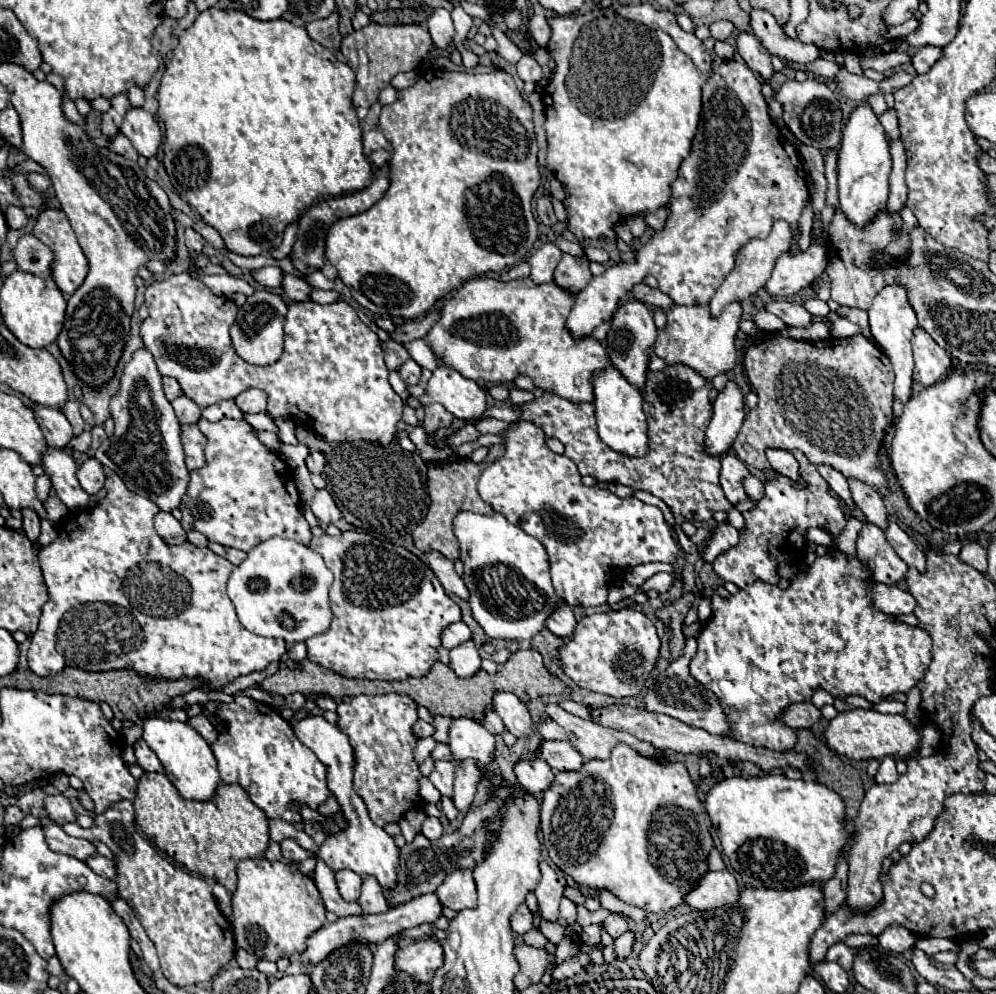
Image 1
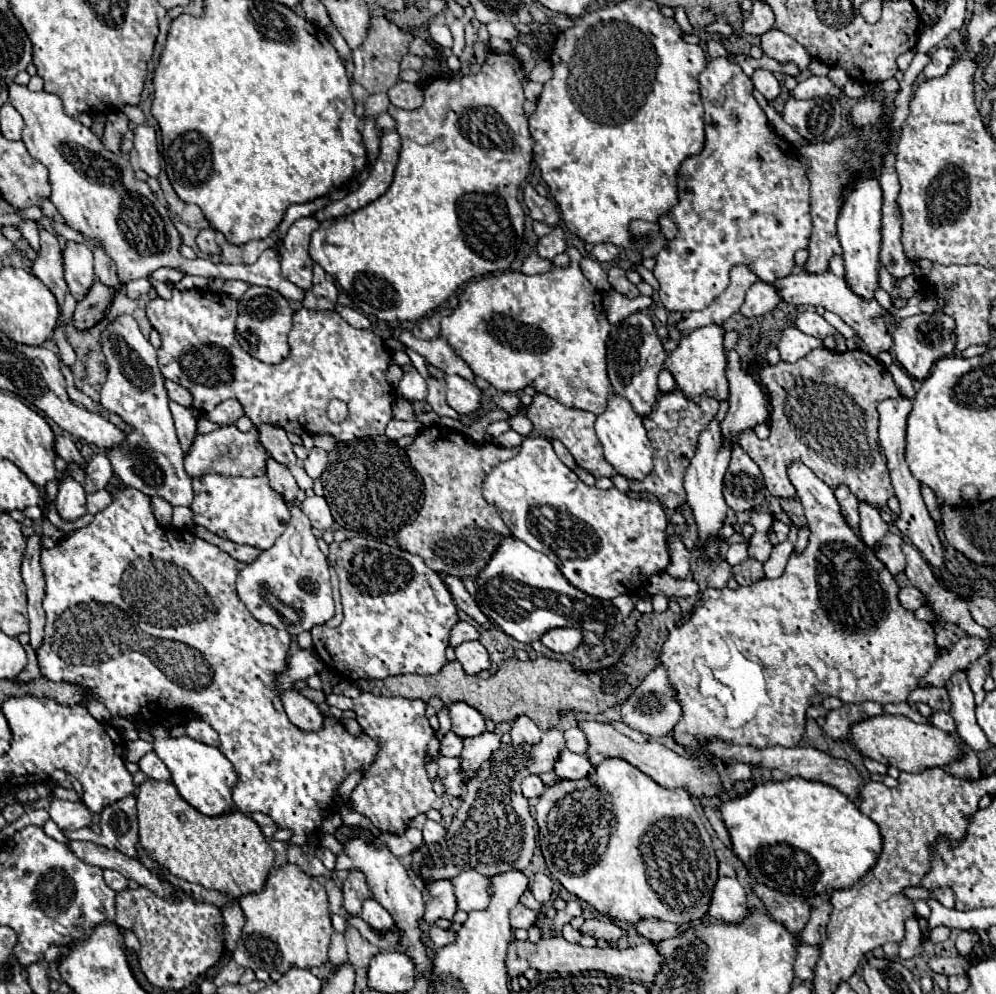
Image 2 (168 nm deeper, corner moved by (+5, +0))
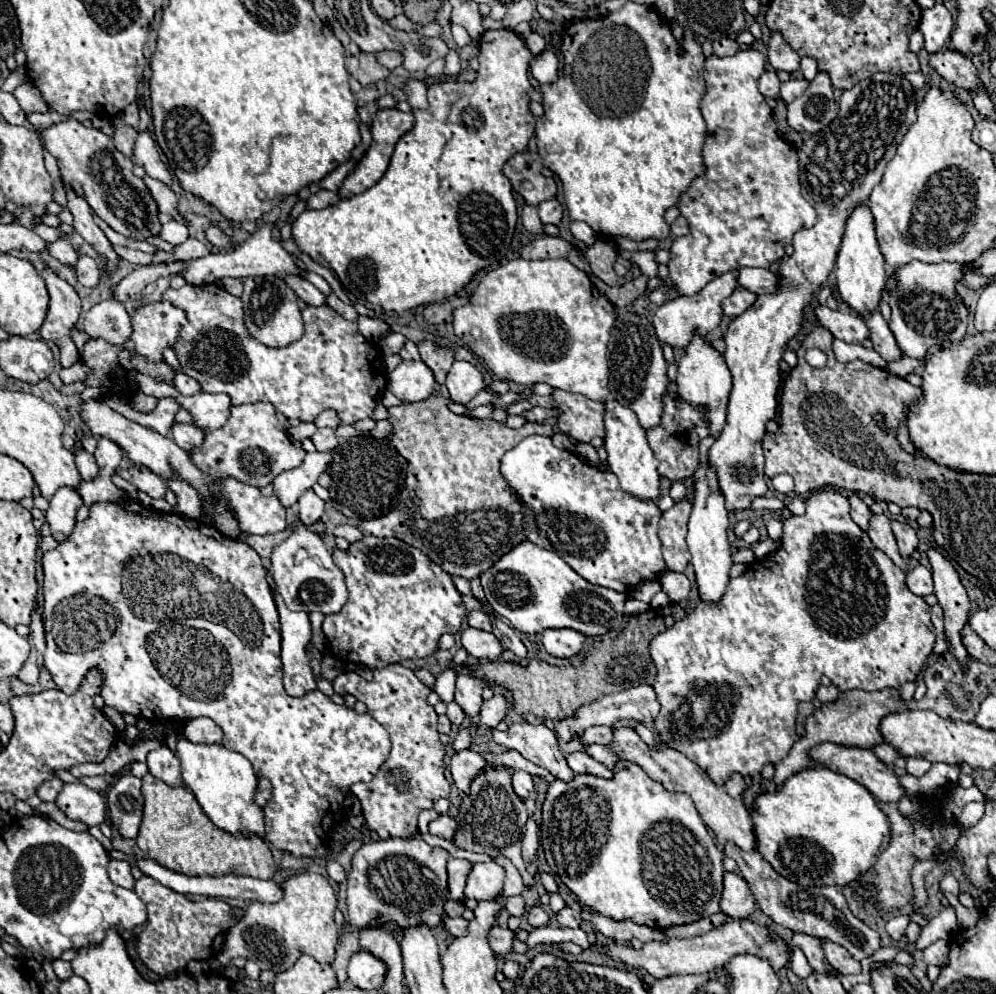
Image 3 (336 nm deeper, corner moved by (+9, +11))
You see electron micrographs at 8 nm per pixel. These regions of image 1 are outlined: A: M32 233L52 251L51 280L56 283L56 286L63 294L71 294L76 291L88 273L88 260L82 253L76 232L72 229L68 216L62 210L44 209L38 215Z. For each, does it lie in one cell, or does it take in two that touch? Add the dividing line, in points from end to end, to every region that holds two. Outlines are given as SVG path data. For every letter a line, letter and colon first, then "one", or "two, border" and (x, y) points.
A: one

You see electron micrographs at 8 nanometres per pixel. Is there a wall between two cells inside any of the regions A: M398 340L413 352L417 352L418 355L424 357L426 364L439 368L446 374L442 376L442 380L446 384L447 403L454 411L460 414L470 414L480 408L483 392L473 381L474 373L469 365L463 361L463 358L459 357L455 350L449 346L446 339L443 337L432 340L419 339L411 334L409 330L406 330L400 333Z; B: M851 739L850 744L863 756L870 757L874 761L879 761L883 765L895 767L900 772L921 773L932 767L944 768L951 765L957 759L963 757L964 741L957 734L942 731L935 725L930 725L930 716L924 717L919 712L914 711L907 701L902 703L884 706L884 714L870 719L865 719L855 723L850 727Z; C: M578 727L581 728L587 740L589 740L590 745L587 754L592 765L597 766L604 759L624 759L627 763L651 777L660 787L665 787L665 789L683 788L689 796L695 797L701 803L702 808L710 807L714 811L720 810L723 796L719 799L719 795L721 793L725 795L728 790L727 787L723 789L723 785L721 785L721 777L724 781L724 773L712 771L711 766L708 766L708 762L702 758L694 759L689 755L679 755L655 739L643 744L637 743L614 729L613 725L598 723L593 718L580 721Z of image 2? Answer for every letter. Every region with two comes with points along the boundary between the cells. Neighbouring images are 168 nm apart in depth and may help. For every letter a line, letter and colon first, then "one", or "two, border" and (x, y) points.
A: two, border (446, 374), (455, 373), (473, 382)
B: two, border (884, 713), (902, 714), (916, 722), (929, 724)
C: one

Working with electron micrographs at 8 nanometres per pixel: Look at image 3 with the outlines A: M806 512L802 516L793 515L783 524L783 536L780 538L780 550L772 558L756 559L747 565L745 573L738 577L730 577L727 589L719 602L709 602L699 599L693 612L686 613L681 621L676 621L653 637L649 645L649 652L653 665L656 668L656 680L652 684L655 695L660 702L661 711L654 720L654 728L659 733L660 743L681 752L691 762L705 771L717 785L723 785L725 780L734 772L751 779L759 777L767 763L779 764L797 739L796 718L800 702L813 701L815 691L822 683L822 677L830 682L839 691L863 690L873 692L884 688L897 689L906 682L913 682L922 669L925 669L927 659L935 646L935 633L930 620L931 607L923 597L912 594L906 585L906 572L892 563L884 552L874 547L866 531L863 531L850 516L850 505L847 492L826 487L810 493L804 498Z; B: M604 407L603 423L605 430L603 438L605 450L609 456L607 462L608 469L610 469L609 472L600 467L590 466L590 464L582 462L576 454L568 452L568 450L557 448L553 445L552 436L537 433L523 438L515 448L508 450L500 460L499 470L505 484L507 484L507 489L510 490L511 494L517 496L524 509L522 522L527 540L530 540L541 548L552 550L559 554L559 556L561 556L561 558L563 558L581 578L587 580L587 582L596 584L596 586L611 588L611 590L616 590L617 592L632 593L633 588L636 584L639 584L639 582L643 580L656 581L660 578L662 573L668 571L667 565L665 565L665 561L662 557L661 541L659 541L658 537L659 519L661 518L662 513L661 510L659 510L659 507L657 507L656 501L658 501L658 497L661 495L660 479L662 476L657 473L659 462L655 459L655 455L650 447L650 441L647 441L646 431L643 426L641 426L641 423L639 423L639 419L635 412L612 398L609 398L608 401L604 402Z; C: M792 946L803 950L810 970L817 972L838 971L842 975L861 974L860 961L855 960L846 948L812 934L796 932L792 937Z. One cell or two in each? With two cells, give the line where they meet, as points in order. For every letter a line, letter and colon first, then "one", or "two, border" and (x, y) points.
A: one
B: two, border (609, 471), (618, 479), (619, 486), (628, 494), (640, 499), (653, 499), (655, 501)
C: two, border (824, 939), (821, 943), (823, 955), (831, 969)

